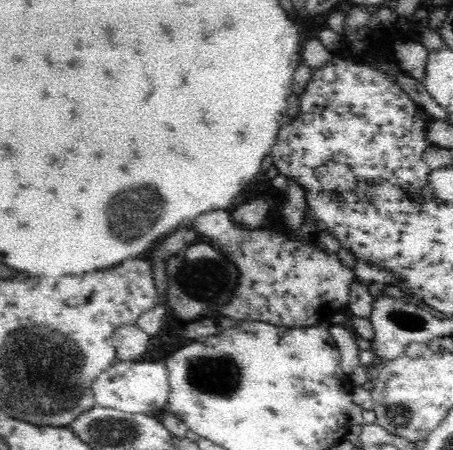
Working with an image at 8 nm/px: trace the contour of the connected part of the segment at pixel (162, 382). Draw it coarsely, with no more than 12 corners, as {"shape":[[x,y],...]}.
{"shape":[[165,358],[117,362],[93,382],[94,403],[157,414],[170,394]]}

